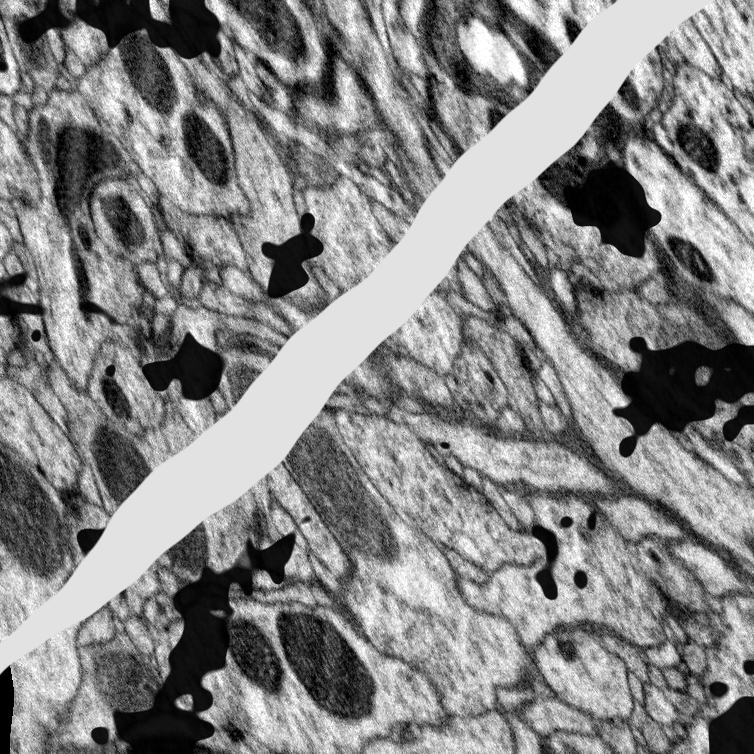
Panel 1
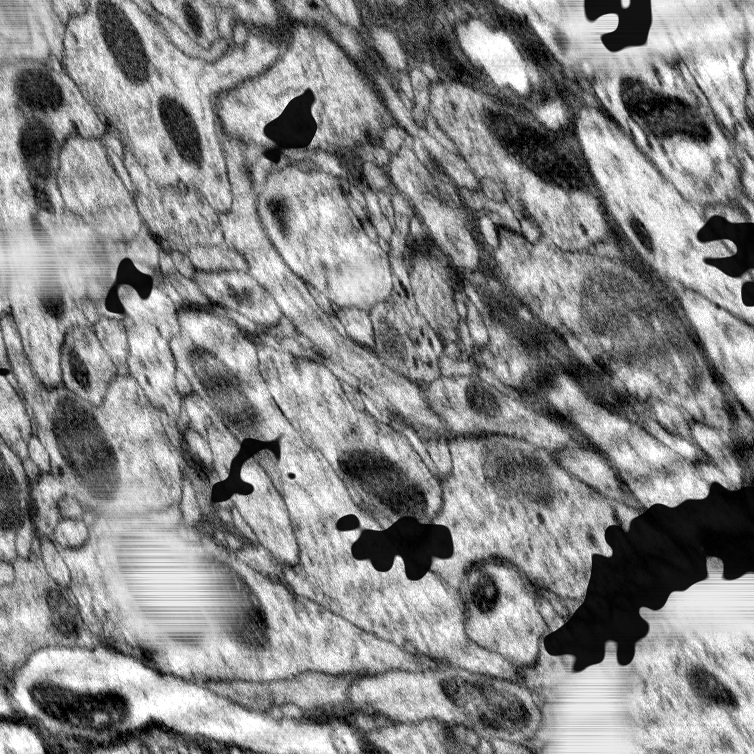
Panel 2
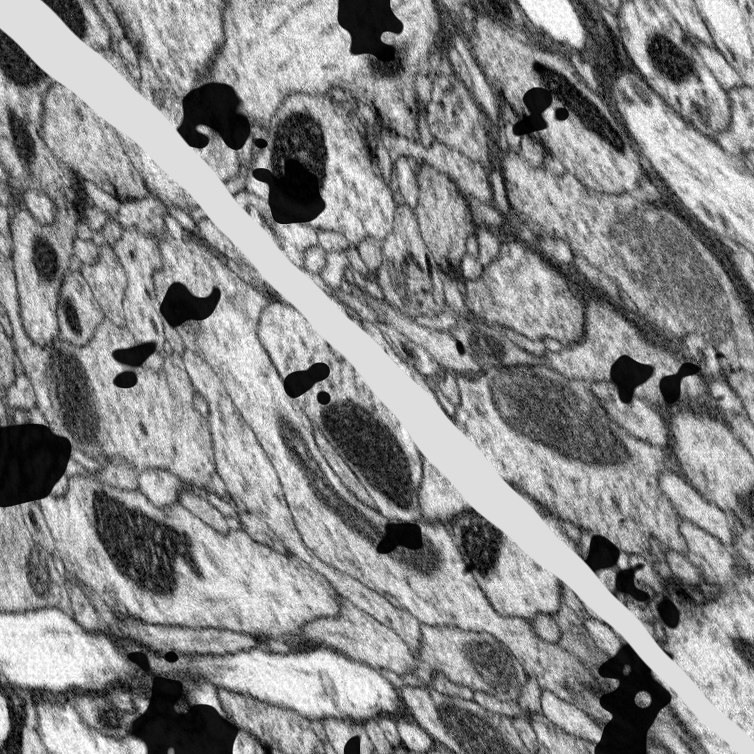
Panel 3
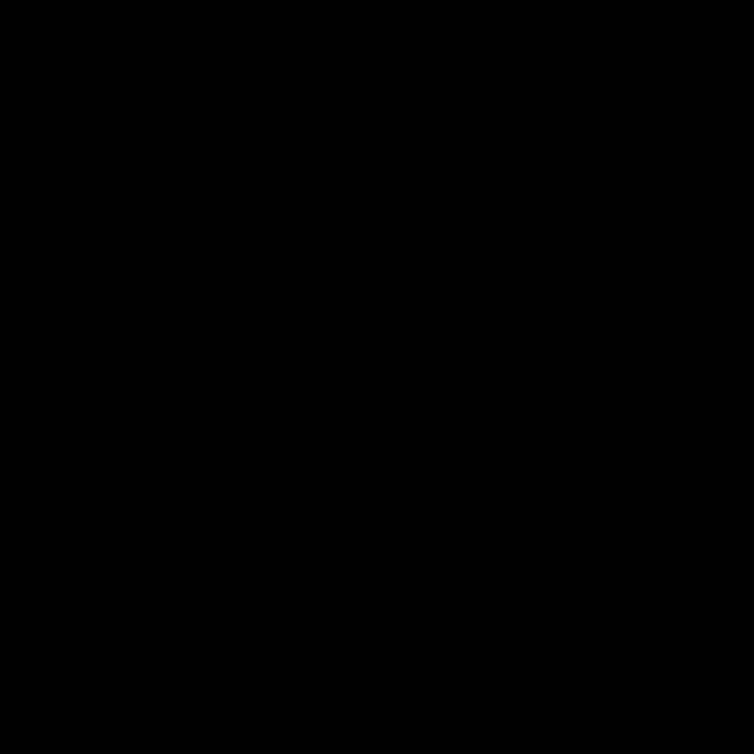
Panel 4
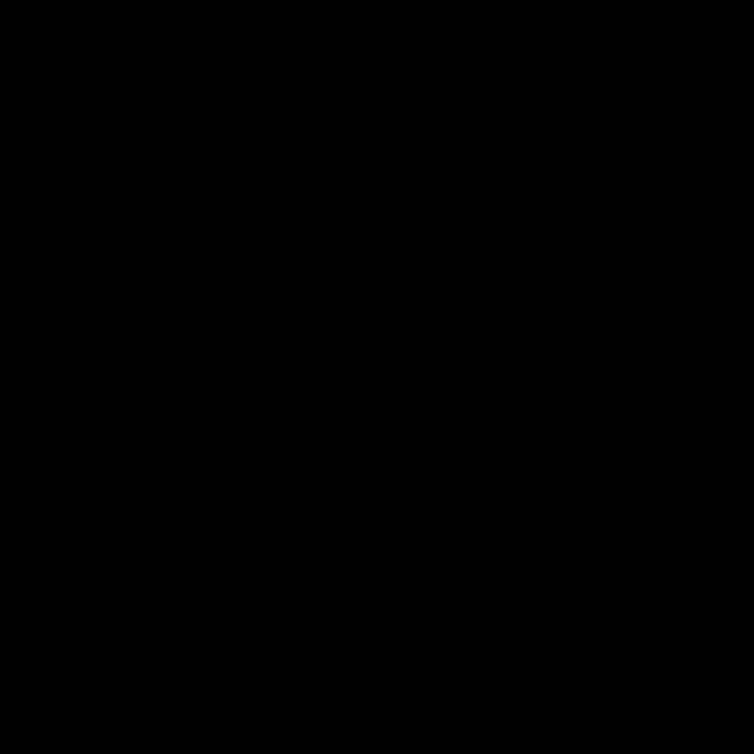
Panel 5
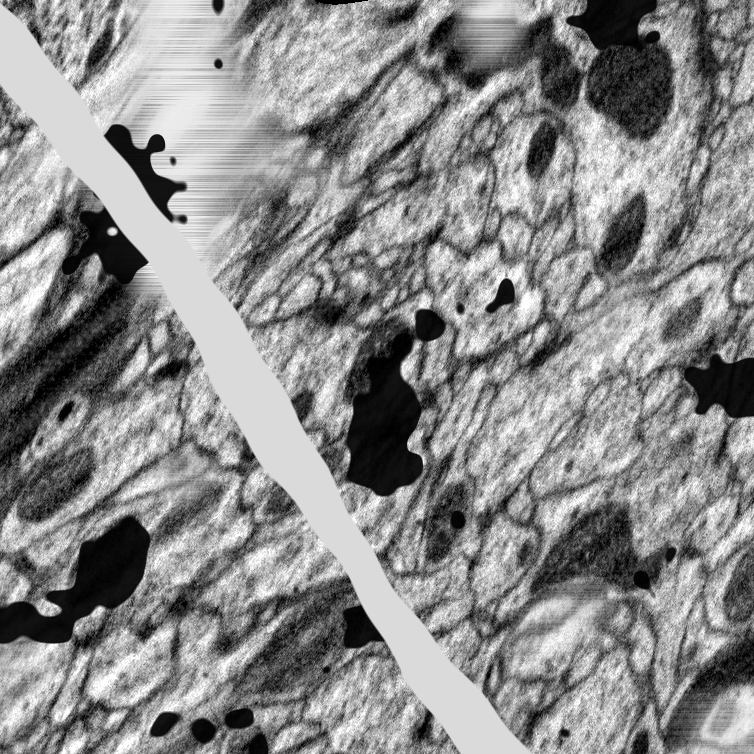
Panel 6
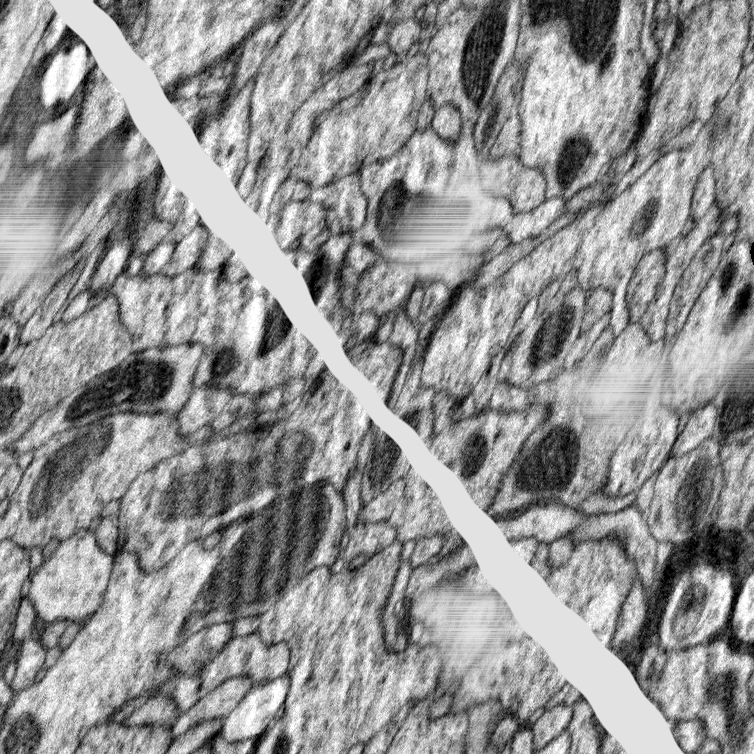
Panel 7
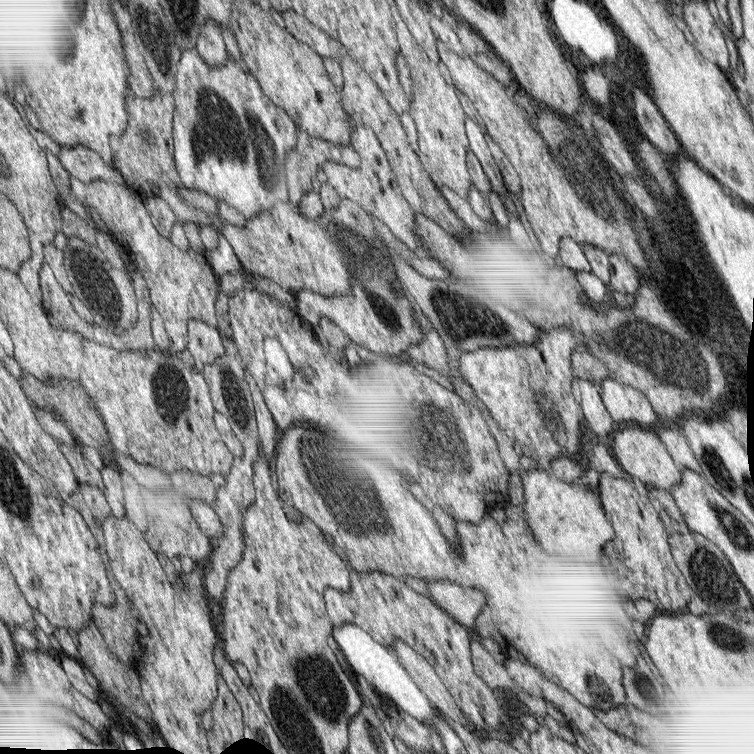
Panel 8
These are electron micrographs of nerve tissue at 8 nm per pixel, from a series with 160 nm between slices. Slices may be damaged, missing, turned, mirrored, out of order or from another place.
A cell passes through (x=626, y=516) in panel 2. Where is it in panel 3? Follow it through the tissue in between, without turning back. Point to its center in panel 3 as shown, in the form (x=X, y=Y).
(x=690, y=506)

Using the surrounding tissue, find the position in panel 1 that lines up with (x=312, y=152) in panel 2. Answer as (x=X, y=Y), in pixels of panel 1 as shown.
(x=327, y=158)

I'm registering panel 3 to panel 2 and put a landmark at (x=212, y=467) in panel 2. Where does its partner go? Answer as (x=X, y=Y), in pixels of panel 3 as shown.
(x=205, y=436)

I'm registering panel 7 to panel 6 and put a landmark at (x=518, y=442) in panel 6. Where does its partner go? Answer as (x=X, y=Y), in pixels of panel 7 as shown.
(x=464, y=356)

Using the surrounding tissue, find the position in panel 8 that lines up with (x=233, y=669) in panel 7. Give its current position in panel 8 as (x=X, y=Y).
(x=385, y=617)

